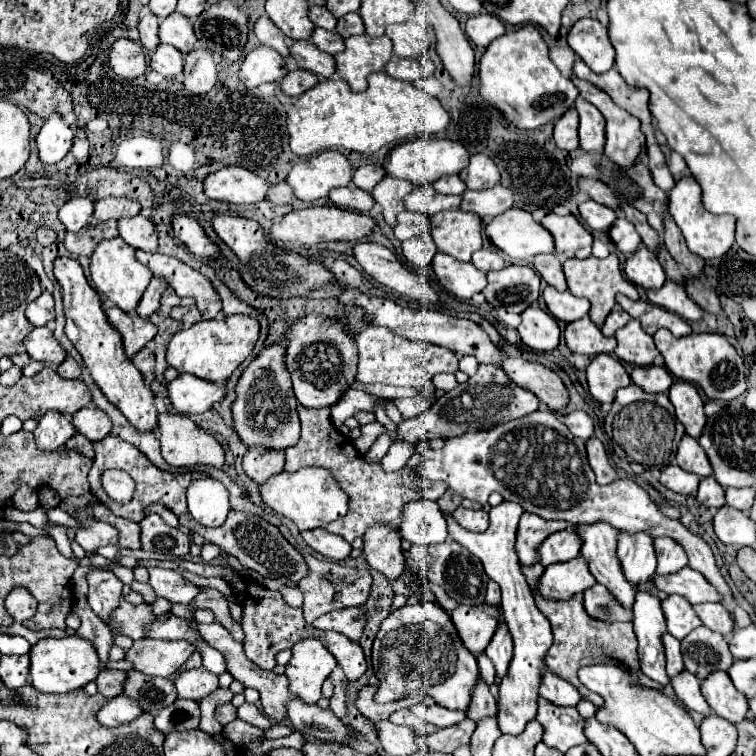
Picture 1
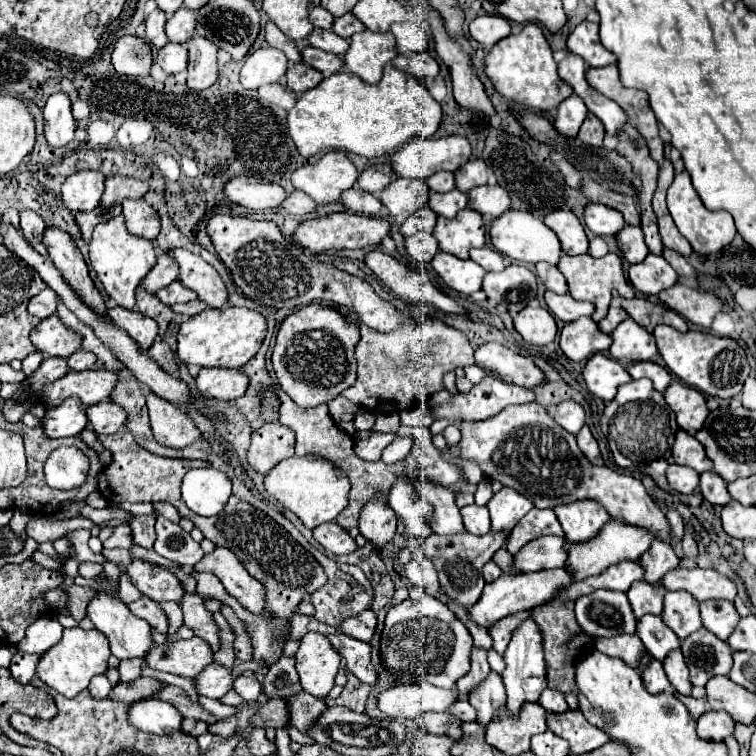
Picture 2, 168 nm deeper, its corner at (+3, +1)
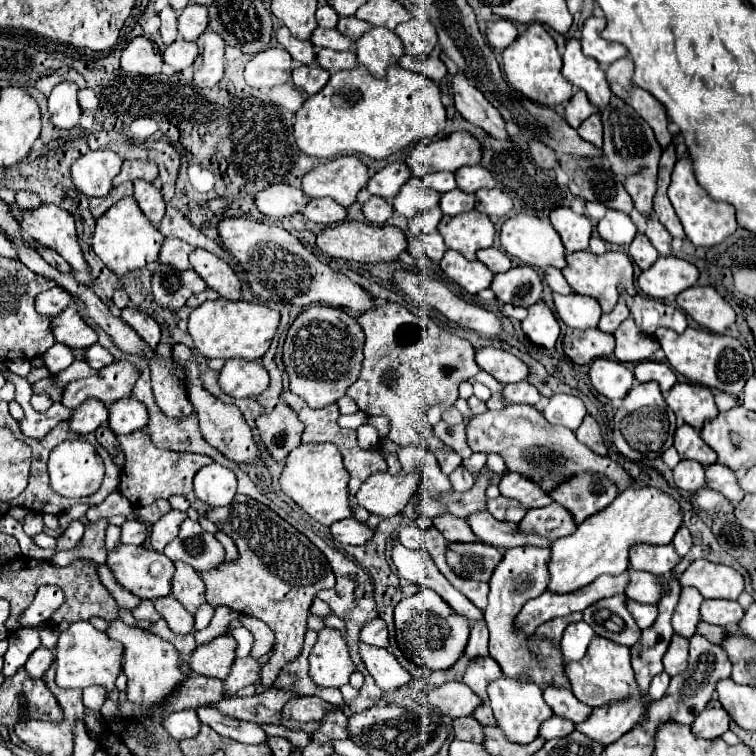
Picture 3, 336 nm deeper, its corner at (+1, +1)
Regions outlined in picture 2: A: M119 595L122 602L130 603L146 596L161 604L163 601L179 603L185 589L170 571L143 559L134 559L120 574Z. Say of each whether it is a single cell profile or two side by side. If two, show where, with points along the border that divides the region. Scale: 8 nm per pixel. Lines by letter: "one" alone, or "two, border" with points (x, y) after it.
A: two, border (124, 573), (134, 584), (142, 595)

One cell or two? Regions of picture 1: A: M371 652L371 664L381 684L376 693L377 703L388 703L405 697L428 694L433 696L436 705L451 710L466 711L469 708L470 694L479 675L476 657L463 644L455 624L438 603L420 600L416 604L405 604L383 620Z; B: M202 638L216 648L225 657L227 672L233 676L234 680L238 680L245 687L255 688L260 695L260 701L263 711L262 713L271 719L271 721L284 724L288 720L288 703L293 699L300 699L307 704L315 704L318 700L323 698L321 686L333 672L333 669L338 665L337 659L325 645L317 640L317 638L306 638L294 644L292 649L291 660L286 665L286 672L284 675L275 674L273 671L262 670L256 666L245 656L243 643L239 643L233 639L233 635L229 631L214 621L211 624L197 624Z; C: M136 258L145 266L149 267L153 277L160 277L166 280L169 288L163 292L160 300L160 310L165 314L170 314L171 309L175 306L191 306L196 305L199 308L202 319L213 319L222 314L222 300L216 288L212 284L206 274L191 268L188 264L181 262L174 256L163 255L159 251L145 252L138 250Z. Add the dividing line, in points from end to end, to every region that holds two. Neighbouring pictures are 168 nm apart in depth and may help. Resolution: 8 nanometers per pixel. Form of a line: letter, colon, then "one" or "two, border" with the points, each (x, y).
A: one
B: two, border (284, 674), (288, 680), (289, 689), (298, 698)
C: two, border (170, 286), (179, 296), (190, 296), (196, 304)

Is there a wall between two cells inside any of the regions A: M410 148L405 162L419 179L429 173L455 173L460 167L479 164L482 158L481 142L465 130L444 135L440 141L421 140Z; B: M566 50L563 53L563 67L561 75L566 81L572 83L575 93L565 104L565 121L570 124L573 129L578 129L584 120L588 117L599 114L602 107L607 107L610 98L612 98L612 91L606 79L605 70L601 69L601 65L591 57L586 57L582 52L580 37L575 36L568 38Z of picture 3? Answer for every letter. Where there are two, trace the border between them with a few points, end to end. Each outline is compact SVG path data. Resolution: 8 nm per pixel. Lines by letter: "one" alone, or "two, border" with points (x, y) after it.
A: one
B: two, border (575, 89), (581, 88), (587, 94), (587, 98), (599, 109)

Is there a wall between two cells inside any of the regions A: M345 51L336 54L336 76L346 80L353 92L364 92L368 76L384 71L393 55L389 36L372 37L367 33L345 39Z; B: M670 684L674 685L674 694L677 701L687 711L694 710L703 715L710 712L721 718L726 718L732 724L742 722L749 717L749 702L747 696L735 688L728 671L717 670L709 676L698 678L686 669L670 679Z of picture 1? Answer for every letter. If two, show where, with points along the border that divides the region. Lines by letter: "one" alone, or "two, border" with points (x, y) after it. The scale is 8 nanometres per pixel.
A: one
B: two, border (701, 678), (699, 681), (700, 692), (711, 711)

